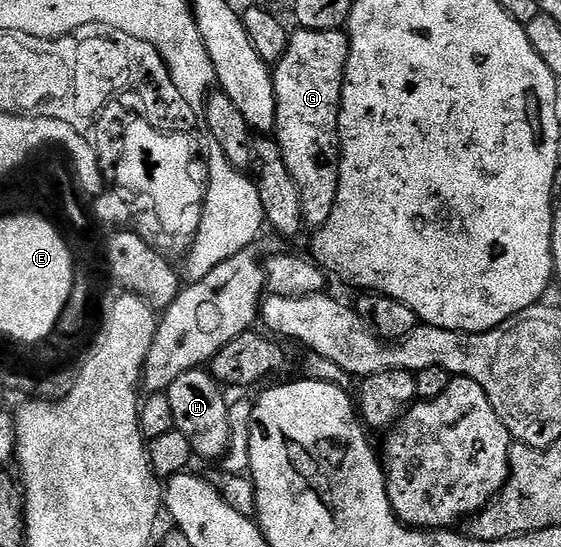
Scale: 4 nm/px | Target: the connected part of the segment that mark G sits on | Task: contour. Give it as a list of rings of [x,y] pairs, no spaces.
[[[341,30],[293,31],[286,54],[272,73],[276,95],[274,138],[286,158],[286,170],[298,186],[304,222],[319,226],[330,218],[340,181],[340,99],[348,61],[348,33]]]

